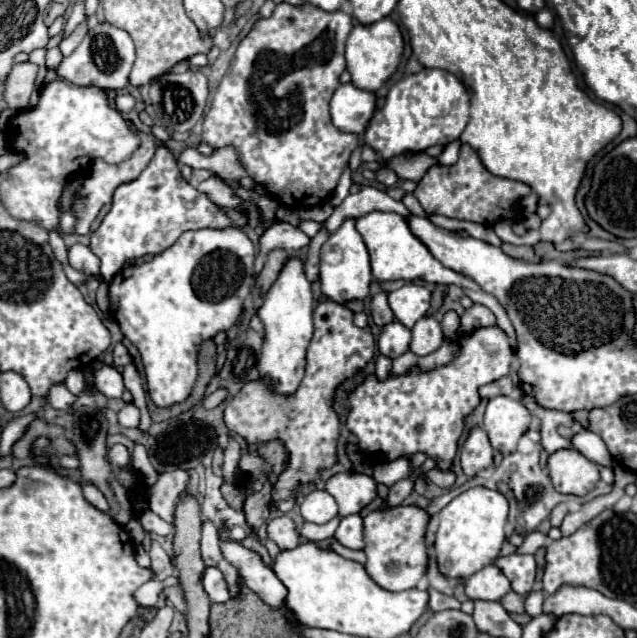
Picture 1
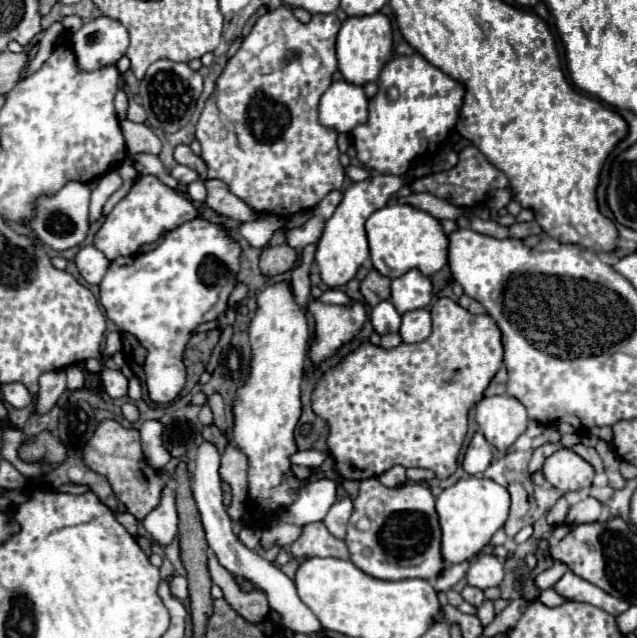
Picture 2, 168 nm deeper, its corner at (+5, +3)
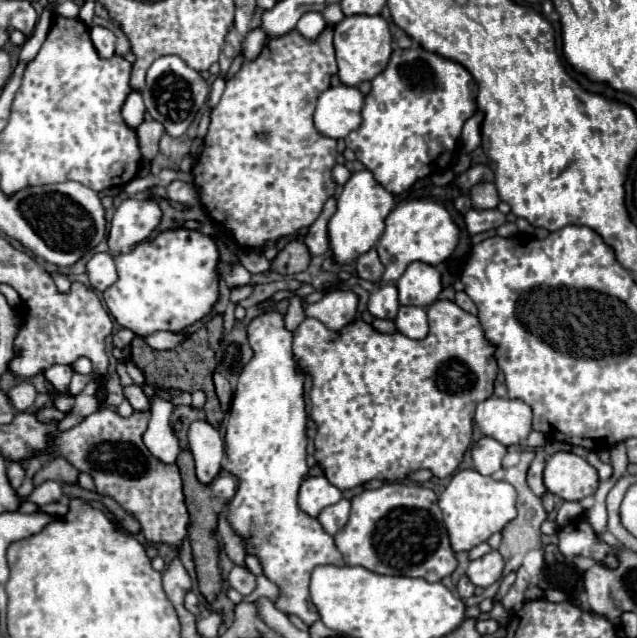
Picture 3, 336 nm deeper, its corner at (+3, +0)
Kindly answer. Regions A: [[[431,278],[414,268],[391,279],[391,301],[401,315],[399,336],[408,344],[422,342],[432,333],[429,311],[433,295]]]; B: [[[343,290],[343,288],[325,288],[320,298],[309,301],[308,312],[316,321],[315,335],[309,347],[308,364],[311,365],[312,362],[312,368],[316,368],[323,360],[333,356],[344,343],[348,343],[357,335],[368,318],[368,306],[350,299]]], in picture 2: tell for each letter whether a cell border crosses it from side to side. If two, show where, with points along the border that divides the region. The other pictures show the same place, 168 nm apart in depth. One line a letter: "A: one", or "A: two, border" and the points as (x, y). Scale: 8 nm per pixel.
A: two, border (428, 308), (410, 309), (400, 314)
B: two, border (351, 299), (346, 304), (326, 303), (317, 300)

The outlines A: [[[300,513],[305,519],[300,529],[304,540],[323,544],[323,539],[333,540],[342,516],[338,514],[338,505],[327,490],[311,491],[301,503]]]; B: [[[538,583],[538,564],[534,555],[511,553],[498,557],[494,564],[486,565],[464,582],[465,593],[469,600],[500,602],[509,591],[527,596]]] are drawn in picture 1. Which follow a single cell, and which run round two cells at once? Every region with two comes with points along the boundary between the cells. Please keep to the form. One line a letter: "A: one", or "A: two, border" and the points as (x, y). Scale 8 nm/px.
A: two, border (338, 514), (326, 522), (305, 522)
B: two, border (494, 563), (508, 580), (512, 589)

